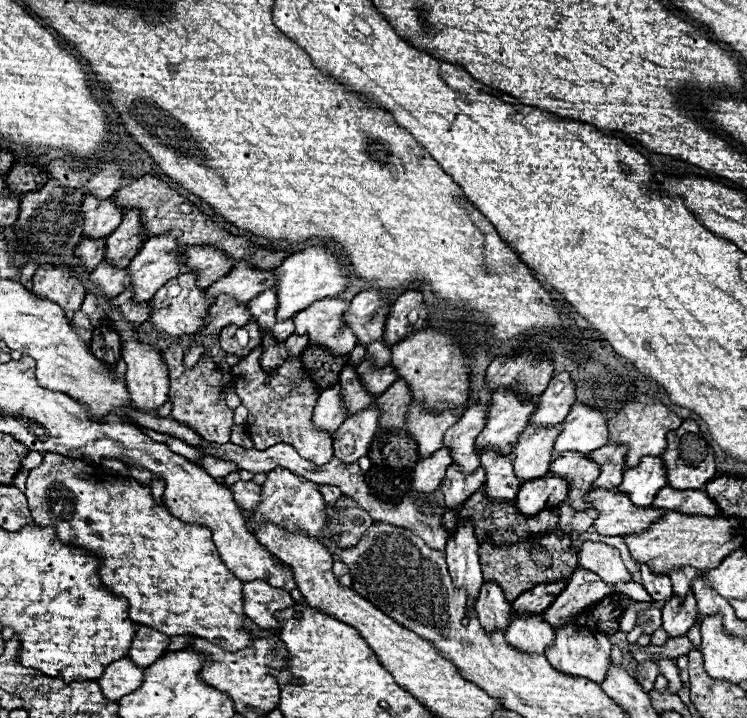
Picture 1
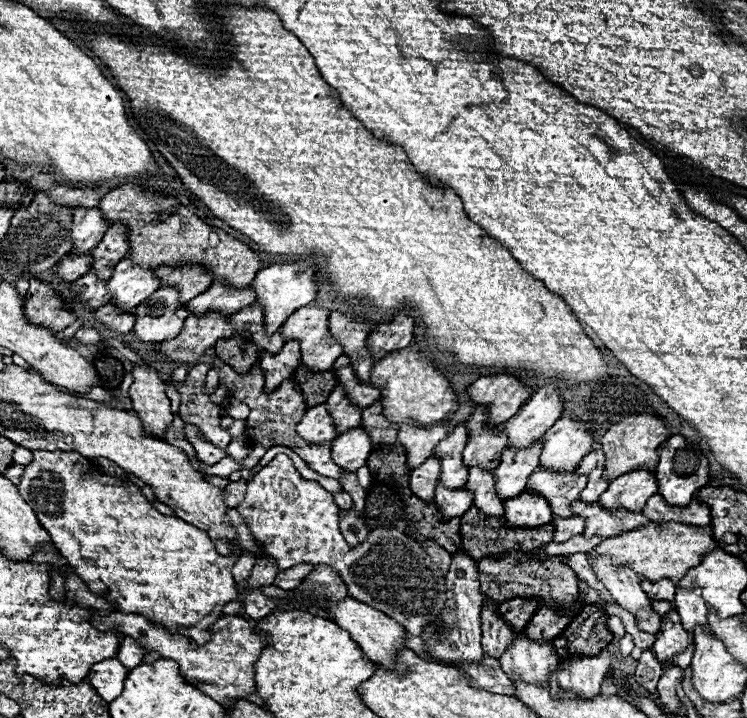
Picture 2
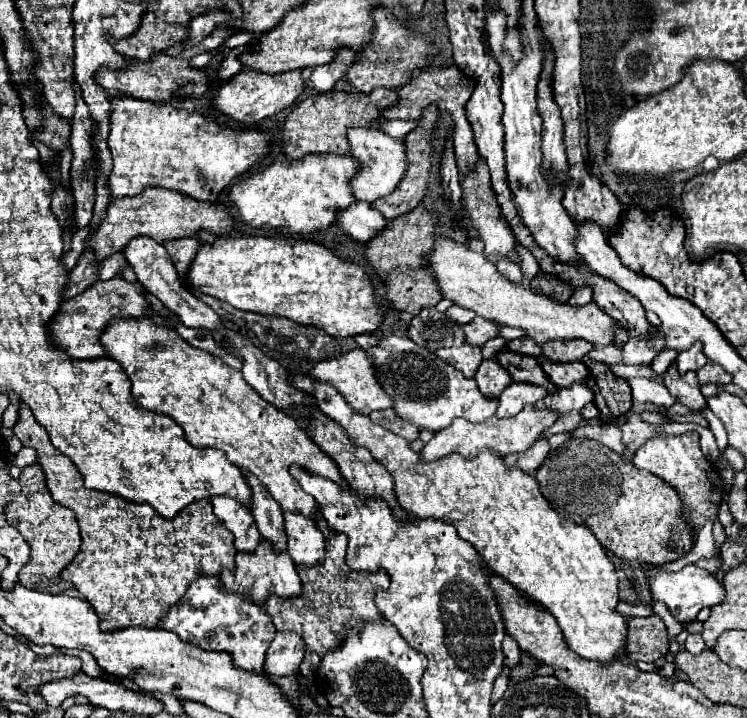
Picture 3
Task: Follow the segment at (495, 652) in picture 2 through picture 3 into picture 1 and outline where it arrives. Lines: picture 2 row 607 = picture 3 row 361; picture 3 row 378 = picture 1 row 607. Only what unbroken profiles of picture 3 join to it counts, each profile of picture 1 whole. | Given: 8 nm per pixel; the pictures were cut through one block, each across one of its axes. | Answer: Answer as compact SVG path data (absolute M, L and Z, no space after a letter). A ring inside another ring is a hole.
M496 582L482 584L474 608L476 608L478 620L486 632L508 628L512 604L504 598L504 592Z

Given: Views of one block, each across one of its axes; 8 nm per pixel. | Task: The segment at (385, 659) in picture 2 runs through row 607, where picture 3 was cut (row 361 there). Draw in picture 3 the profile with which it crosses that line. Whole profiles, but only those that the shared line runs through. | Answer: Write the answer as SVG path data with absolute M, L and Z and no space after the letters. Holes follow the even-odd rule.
M356 348L356 350L352 350L352 352L346 352L346 354L342 354L340 358L314 364L314 368L310 370L308 376L310 376L312 380L332 384L332 386L346 398L346 402L350 404L350 408L356 410L356 412L360 412L360 414L370 414L370 412L374 412L374 410L392 408L392 400L390 400L388 394L382 390L382 386L376 382L370 356L368 356L364 350L360 350L360 348Z

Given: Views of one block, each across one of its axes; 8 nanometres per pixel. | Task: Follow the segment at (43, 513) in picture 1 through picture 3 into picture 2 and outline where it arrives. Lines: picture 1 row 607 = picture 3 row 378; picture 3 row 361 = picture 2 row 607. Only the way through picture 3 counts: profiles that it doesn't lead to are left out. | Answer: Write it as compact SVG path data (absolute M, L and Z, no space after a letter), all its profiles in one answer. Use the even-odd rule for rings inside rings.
M32 450L32 462L24 468L18 492L34 508L40 524L50 532L56 550L68 560L86 586L116 604L116 610L122 614L148 616L164 624L170 632L194 628L192 638L196 644L206 644L208 632L204 630L222 614L224 604L236 600L238 592L230 570L237 562L237 548L228 556L218 554L206 532L180 518L160 514L136 484L98 472L92 462L78 452Z

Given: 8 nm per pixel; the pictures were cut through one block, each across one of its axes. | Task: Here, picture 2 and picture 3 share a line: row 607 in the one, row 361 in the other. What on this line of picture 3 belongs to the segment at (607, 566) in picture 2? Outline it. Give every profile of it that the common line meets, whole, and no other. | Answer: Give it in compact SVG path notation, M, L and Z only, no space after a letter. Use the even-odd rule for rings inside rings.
M660 334L660 342L636 342L630 338L622 346L622 362L624 364L650 364L660 350L664 348L664 338Z

